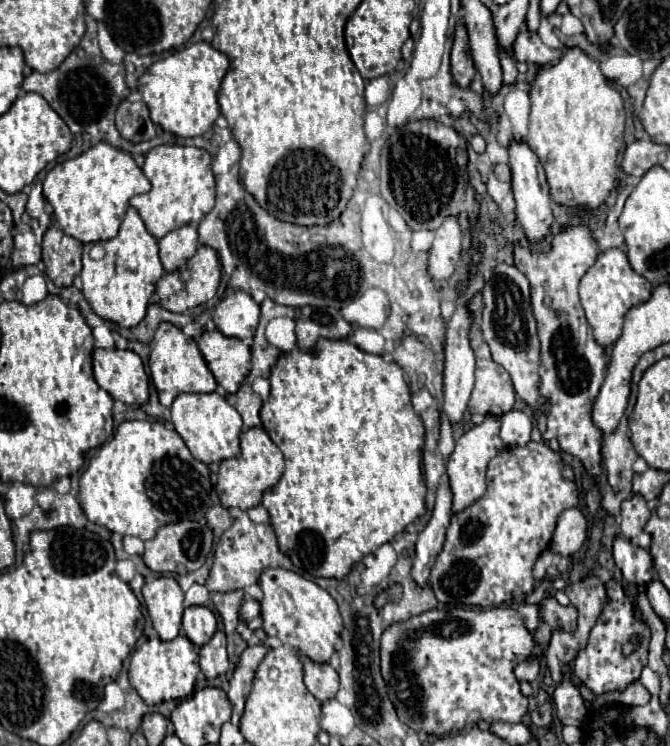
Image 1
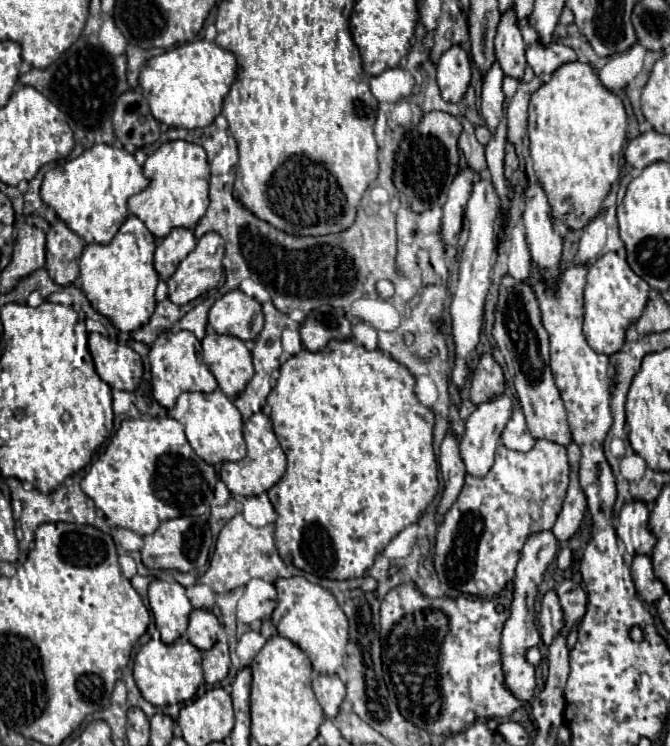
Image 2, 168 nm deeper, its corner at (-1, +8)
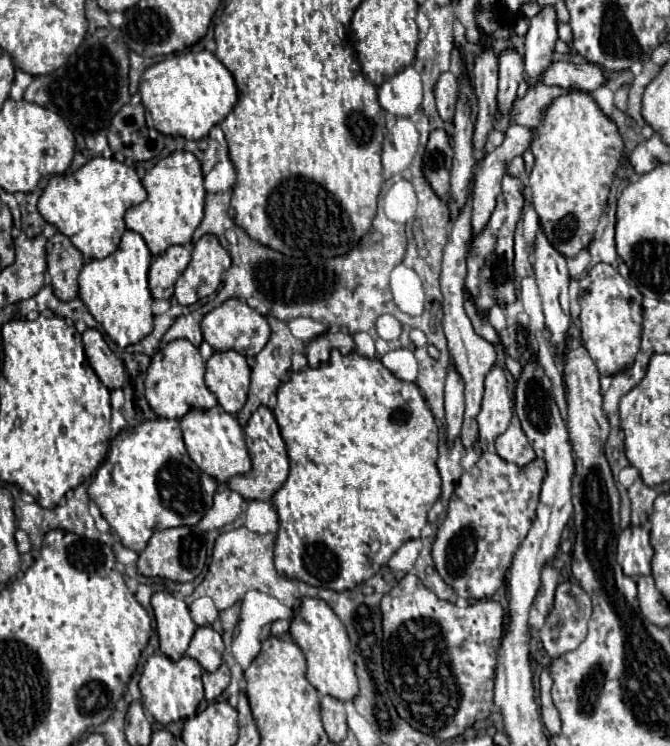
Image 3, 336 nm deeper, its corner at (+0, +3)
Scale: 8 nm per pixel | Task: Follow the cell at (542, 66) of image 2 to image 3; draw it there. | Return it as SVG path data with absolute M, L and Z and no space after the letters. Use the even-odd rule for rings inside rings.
M555 61L541 75L541 83L557 85L563 89L571 87L571 89L593 91L605 83L605 77L603 71L593 63L575 65L571 61Z

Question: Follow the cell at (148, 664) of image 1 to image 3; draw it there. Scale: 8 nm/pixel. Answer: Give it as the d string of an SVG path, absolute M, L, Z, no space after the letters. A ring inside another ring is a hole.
M163 653L149 657L145 661L145 665L143 665L141 681L139 681L139 689L141 689L141 695L143 695L145 711L149 715L153 715L155 721L159 721L163 725L195 715L197 705L203 699L201 673L203 673L203 667L189 655L183 655L177 661L165 657Z

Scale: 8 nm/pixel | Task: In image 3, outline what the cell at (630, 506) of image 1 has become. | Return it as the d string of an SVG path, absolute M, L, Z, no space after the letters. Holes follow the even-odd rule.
M629 525L619 533L617 541L617 561L625 575L641 577L651 573L653 547L649 543L649 531L641 525Z

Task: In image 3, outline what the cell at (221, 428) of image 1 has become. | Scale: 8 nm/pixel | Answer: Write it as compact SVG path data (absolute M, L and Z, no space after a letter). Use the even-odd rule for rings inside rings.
M215 405L213 409L191 409L181 419L181 431L189 457L197 463L197 467L203 473L211 475L219 483L227 483L233 475L243 475L251 469L243 429L239 421L231 413L227 413L221 405Z

